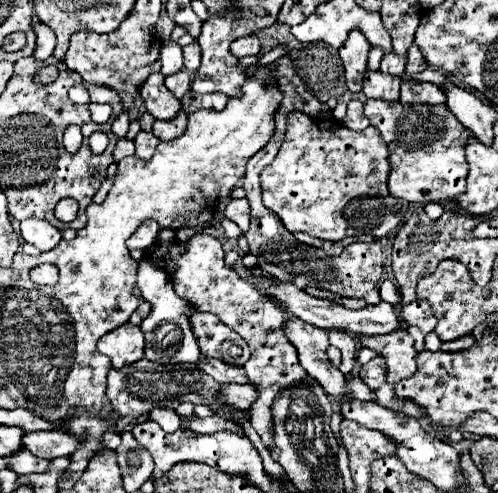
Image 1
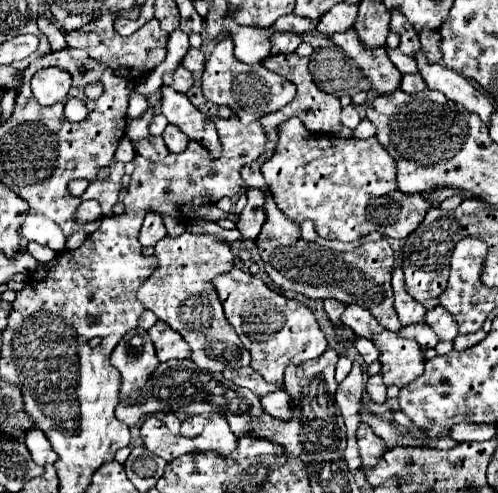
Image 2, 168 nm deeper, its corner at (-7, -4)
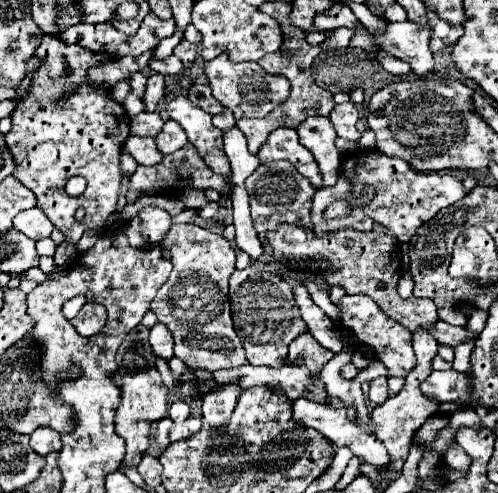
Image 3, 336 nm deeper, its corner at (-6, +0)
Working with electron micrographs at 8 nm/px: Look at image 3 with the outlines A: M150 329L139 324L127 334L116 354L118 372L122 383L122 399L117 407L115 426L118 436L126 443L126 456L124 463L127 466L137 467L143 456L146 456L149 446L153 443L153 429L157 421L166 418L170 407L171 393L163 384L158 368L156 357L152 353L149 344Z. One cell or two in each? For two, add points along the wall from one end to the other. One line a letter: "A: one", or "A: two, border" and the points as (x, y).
A: one

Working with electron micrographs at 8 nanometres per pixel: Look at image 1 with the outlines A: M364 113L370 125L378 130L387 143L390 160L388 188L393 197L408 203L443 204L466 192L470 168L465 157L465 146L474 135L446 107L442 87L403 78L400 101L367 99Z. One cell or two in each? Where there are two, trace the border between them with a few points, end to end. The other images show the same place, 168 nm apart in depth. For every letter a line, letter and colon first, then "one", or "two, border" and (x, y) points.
A: two, border (400, 101), (408, 103), (441, 103), (445, 105)

